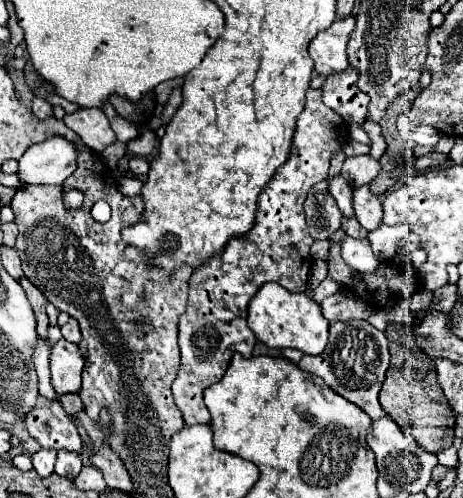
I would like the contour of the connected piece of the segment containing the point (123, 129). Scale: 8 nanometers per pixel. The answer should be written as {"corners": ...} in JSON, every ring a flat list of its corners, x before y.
{"corners":[[107,103,105,107,103,107,103,113,107,115,107,119,109,119,109,123,111,123,111,129,117,133,117,139,119,141,131,141,131,139,135,139,137,135,139,135,139,129,137,129,137,125,133,125,133,123,129,123,127,119,123,119,123,117,119,117,117,113,115,113,115,109,113,109,113,105,111,103]]}

